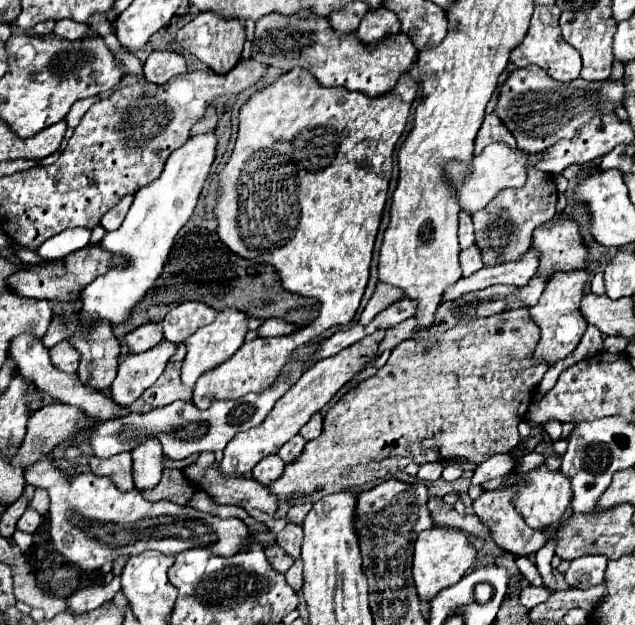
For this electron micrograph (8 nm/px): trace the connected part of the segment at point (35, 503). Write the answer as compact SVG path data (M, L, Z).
M36 489L34 491L34 497L28 503L30 509L34 509L34 511L38 511L42 515L48 511L48 505L50 505L50 499L48 499L48 493L44 489Z

